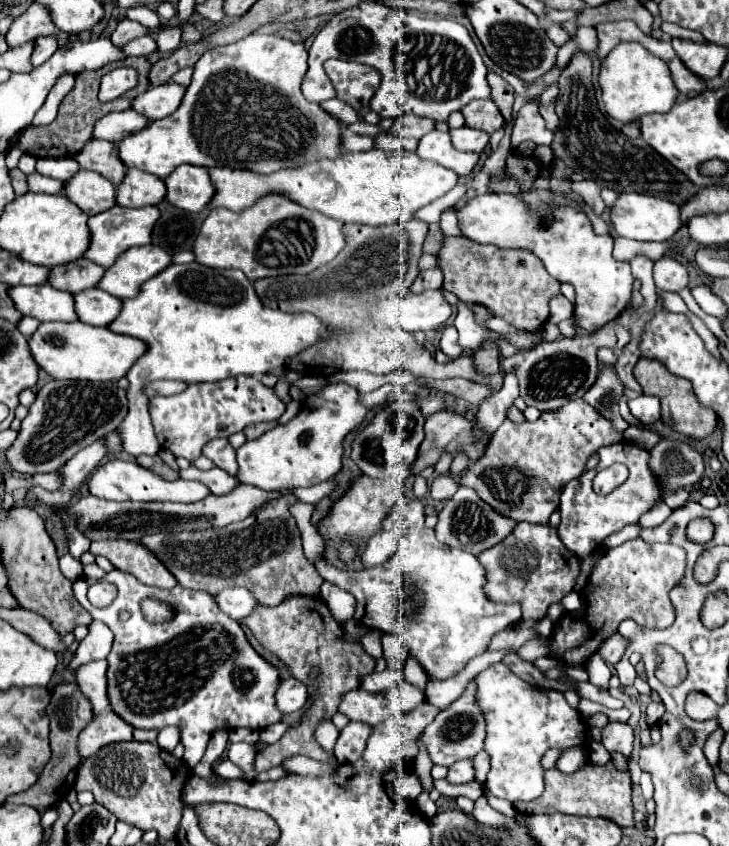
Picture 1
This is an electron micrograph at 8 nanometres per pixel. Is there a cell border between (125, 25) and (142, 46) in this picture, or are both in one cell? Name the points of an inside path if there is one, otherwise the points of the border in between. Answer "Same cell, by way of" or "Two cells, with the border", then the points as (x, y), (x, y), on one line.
Two cells, with the border (117, 47), (123, 46), (124, 44), (127, 44), (128, 42), (131, 42), (136, 38), (140, 38), (142, 36), (147, 35)

